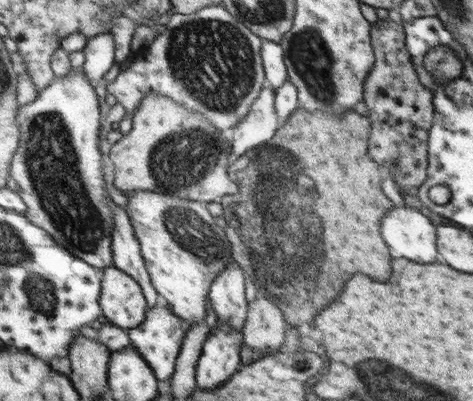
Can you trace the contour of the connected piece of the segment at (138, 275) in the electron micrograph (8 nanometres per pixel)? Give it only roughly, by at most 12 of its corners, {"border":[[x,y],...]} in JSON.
{"border":[[110,202],[115,217],[113,266],[139,282],[150,308],[162,299],[128,212]]}

